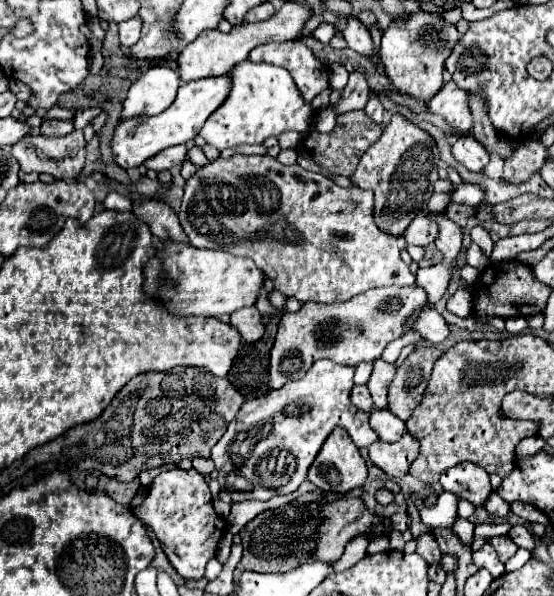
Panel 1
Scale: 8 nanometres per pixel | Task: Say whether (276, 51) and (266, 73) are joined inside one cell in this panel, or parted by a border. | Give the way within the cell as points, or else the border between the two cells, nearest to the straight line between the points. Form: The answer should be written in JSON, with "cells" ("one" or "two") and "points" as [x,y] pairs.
{"cells":"two","points":[[248,59],[256,63],[276,64],[286,68],[291,73],[295,84],[298,84],[303,98],[311,103]]}

